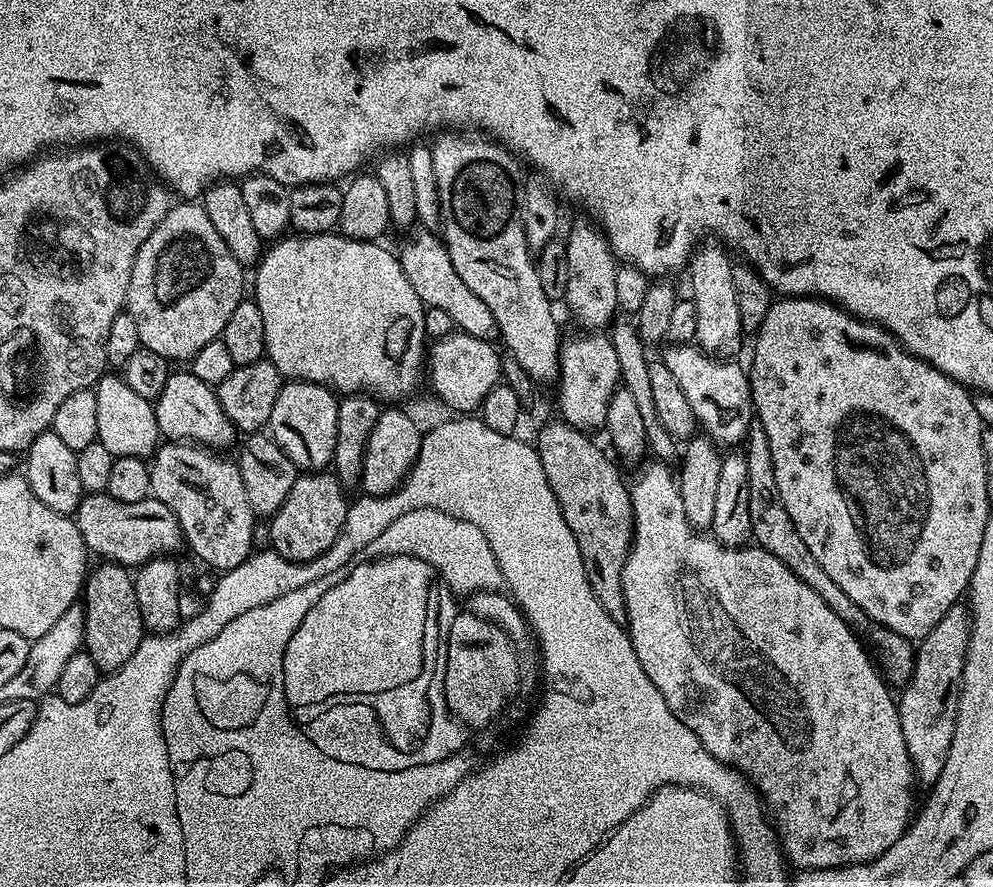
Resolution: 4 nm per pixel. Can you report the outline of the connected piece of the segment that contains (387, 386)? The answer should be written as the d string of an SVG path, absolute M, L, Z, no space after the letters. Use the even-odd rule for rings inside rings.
M333 230L322 234L288 234L275 241L272 248L263 253L259 263L255 265L256 293L254 299L258 310L262 310L262 326L266 326L264 350L267 359L277 368L281 376L289 381L309 380L311 384L325 384L337 394L367 394L380 402L404 402L408 395L416 388L420 376L426 372L426 337L424 335L424 304L414 294L414 286L406 278L402 270L397 253L387 252L383 243L371 240L352 240L348 236L341 236L339 231Z

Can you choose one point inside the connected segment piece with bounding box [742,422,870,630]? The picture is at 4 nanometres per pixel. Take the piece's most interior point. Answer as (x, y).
(772, 530)

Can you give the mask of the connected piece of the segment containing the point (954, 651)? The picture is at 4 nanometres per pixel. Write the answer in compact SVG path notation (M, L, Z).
M963 603L956 604L930 630L930 634L923 636L915 645L916 661L912 677L903 685L898 696L900 721L902 722L902 738L906 738L906 750L910 754L912 771L915 779L920 780L925 786L935 784L936 779L942 774L942 766L946 766L946 757L950 755L950 742L954 742L954 726L958 718L958 702L960 701L960 680L964 676L964 663L968 653L968 643L972 633L972 618L969 609Z

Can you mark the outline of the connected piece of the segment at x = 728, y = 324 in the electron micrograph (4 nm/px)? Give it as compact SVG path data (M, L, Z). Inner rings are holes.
M704 242L693 251L690 257L690 269L692 268L690 299L694 302L696 315L694 343L708 356L717 358L735 357L737 355L735 352L740 348L740 339L745 339L746 336L738 315L738 302L734 294L734 278L732 277L734 260L727 254L729 255L719 243Z

